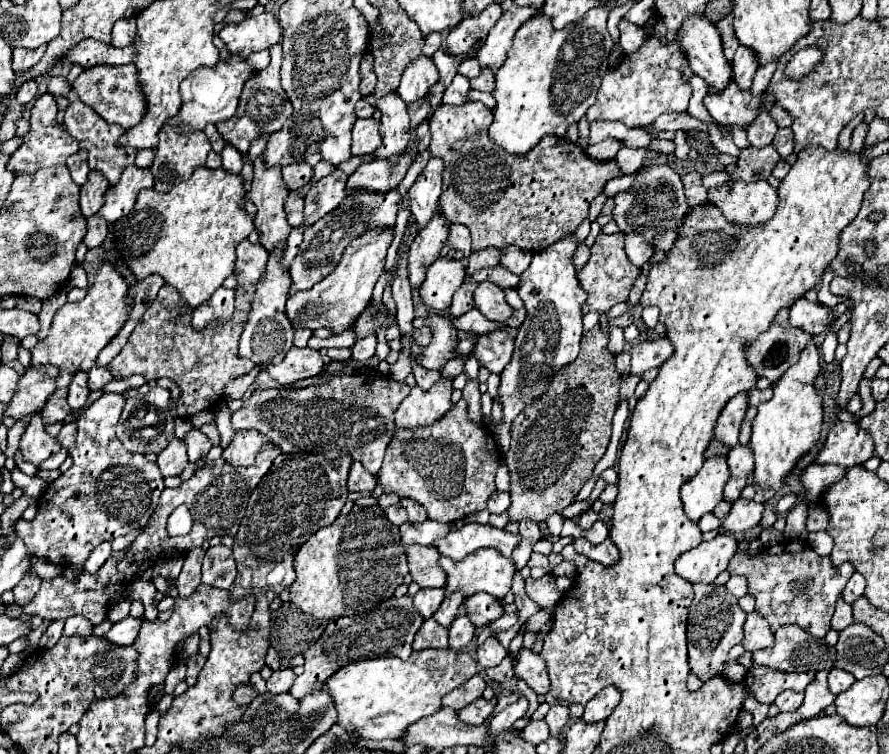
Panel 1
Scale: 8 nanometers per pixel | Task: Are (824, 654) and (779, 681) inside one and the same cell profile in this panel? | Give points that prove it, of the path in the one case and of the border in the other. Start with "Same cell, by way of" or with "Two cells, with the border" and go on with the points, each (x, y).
Two cells, with the border (754, 665), (768, 666), (769, 668), (774, 668), (775, 670), (782, 670), (783, 672), (801, 673), (802, 671), (813, 671), (816, 673)

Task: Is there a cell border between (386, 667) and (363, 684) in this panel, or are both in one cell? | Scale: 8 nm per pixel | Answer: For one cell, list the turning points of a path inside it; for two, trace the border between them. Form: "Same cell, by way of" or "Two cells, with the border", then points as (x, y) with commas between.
Same cell, by way of (374, 673)

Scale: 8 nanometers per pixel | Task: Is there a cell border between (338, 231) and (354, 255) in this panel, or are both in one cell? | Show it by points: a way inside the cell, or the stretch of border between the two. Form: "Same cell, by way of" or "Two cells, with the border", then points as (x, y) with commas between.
Two cells, with the border (333, 273), (333, 270), (337, 268), (342, 260), (347, 246), (354, 239), (358, 239), (369, 228)

